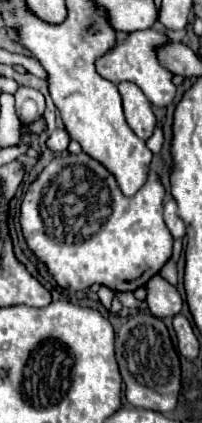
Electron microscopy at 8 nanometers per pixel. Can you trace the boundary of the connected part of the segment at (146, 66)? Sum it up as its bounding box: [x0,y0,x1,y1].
[97,30,177,108]

